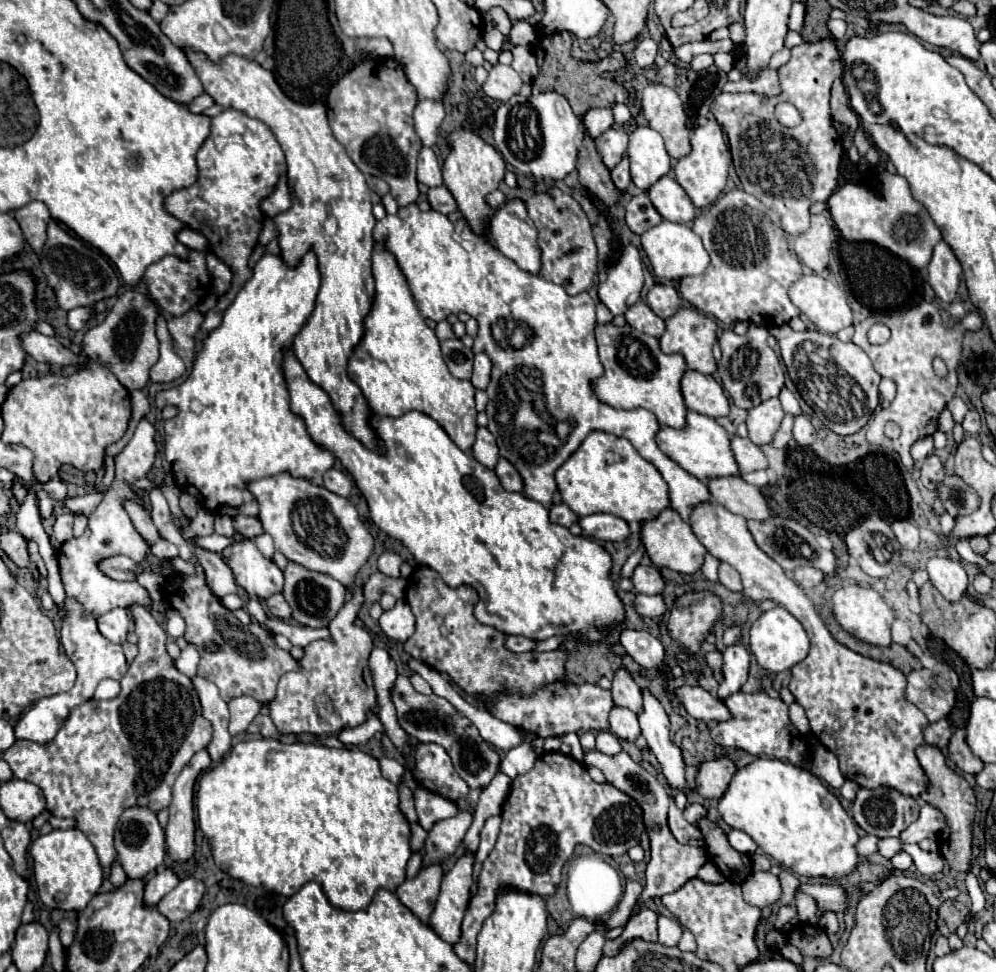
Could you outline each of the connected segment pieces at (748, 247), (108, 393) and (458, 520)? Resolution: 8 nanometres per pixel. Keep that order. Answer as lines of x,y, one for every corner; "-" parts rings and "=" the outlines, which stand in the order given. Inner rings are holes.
733,189
709,207
711,217
695,217
693,231
703,239
711,257
705,273
683,277
679,293
699,311
731,325
737,321
753,321
755,325
779,327
799,315
787,291
803,275
803,267
791,255
785,233
773,225
765,213
765,205
753,195
=
93,363
89,369
81,369
69,377
47,375
21,381
7,393
1,413
5,421
1,439
31,449
35,455
35,478
45,483
50,479
50,465
69,463
83,473
99,471
107,457
107,445
119,441
127,431
131,403
129,391
117,377
107,367
=
285,349
285,351
283,351
283,373
285,373
285,381
287,381
287,391
289,391
289,397
291,397
291,411
293,411
295,415
299,415
299,417
305,421
305,427
307,427
309,437
311,437
319,447
331,451
331,453
341,461
341,465
351,473
351,477
355,479
355,483
357,483
357,487
361,489
363,497
367,499
371,521
373,521
381,531
385,531
389,537
399,539
399,541
413,553
413,557
415,557
417,563
421,563
421,565
427,563
427,567
435,569
435,571
443,577
443,581
445,581
449,587
459,587
459,585
469,585
469,587
473,587
473,589
479,593
479,603
477,603
477,607
475,607
475,617
477,617
479,623
497,627
499,631
503,631
503,633
507,633
507,635
525,635
525,637
535,639
535,641
543,641
543,639
549,639
549,637
553,637
553,635
573,635
573,637
585,637
585,639
591,639
591,641
599,641
603,635
609,633
611,627
615,627
619,621
623,621
625,609
623,609
621,599
617,597
617,591
615,591
615,587
613,587
613,579
609,577
609,571
611,571
611,557
609,557
609,553
607,553
599,543
595,543
595,541
591,541
591,539
587,539
587,537
581,537
581,535
575,537
575,535
569,533
567,527
551,523
551,521
549,521
549,511
547,511
541,503
537,503
537,501
533,501
533,499
527,499
523,493
509,493
509,491
505,491
505,489
501,487
497,475
495,475
491,469
487,469
485,465
481,465
479,461
475,461
471,455
467,455
465,451
461,451
461,449
451,441
451,437
443,431
443,427
441,427
435,419
431,419
429,415
425,415
425,413
421,413
421,411
407,411
407,413
403,413
403,415
399,415
399,417
379,417
379,415
371,415
369,427
375,431
375,437
381,439
383,445
385,445
385,453
377,453
377,451
373,451
373,449
367,449
361,441
357,441
351,433
345,431
343,421
341,421
341,415
339,415
337,409
333,407
329,395
327,395
319,385
315,385
315,383
307,377
307,373
305,373
305,369
301,367
299,359
295,357
293,349

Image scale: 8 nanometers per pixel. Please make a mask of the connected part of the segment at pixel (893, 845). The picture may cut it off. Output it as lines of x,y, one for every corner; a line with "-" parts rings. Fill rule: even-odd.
881,839
877,845
879,845
879,853
889,859
889,857
893,857
901,849
903,843
897,841
897,839

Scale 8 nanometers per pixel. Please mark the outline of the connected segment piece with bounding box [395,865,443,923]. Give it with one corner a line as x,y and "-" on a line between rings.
441,865
425,867
415,879
409,879
403,885
399,885
395,895
407,909
411,909
411,913
415,913
415,917
419,917
423,923
427,923
427,919
435,907
437,895
439,895
441,879
443,879

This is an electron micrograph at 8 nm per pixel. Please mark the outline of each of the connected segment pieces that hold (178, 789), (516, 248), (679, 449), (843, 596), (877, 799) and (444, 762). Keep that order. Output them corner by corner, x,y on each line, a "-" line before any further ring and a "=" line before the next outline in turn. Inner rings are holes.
203,749
179,773
173,785
173,801
169,805
169,823
165,827
167,855
175,863
185,863
195,853
195,819
193,819
193,785
203,769
209,769
211,759
=
509,199
489,217
487,223
493,245
507,257
511,257
523,271
539,273
541,251
537,247
537,229
527,217
525,203
521,199
=
687,411
687,425
683,429
671,429
671,427
659,427
655,435
657,447
673,459
679,467
683,467
687,473
697,477
699,481
707,483
711,477
729,477
739,475
737,461
733,457
733,451
729,447
729,435
727,431
711,417
=
861,585
839,587
833,593
833,615
837,623
853,637
871,645
879,645
879,647
891,645
891,623
895,615
893,615
893,609
885,603
885,599
875,589
861,587
=
891,787
863,789
853,799
853,819
869,835
899,837
899,833
919,817
919,803
-
905,809
905,825
903,825
=
421,743
415,753
415,781
451,801
457,801
469,793
467,783
457,775
447,751
433,743

